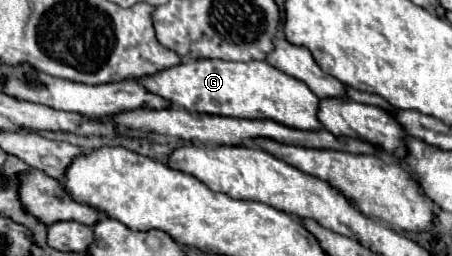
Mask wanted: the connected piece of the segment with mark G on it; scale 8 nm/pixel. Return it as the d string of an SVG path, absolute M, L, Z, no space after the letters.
M193 59L193 61L181 61L179 65L173 65L169 69L163 69L159 73L135 79L141 87L145 87L149 93L163 97L173 107L197 111L197 113L209 113L219 117L237 117L237 119L273 119L277 123L283 123L293 129L319 129L317 125L317 95L303 83L297 81L279 69L273 69L267 61L225 61L225 59Z

